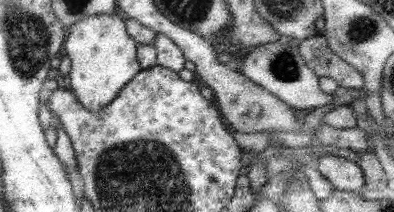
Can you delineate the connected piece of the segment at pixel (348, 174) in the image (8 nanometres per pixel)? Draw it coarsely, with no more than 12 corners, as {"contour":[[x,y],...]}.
{"contour":[[320,157],[318,171],[340,193],[366,187],[364,167],[344,157]]}

